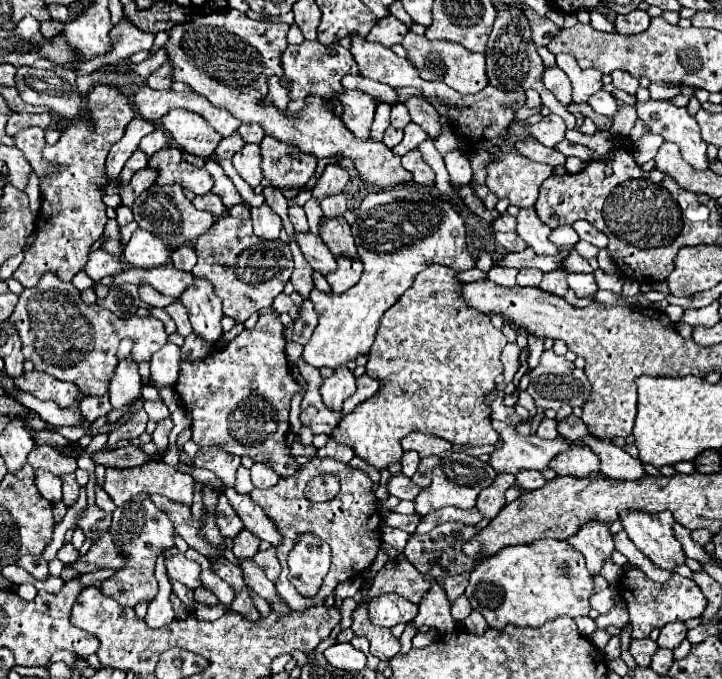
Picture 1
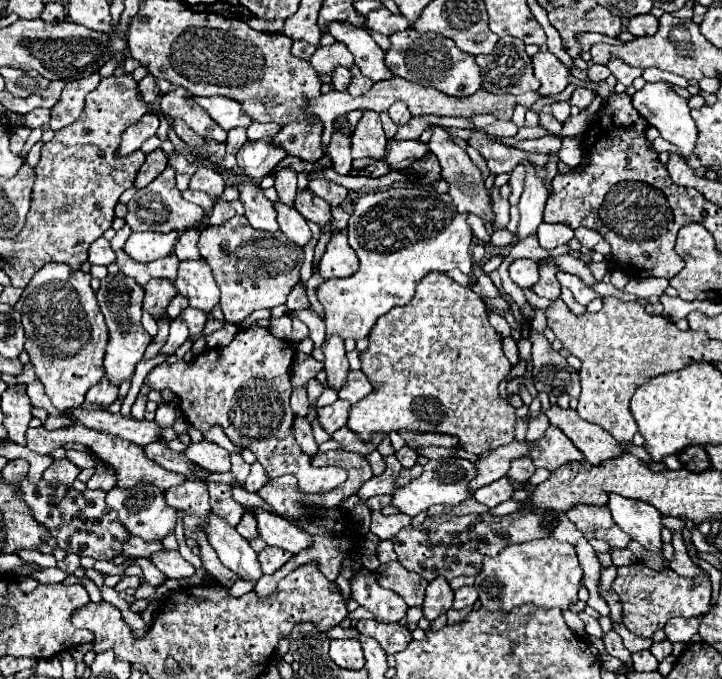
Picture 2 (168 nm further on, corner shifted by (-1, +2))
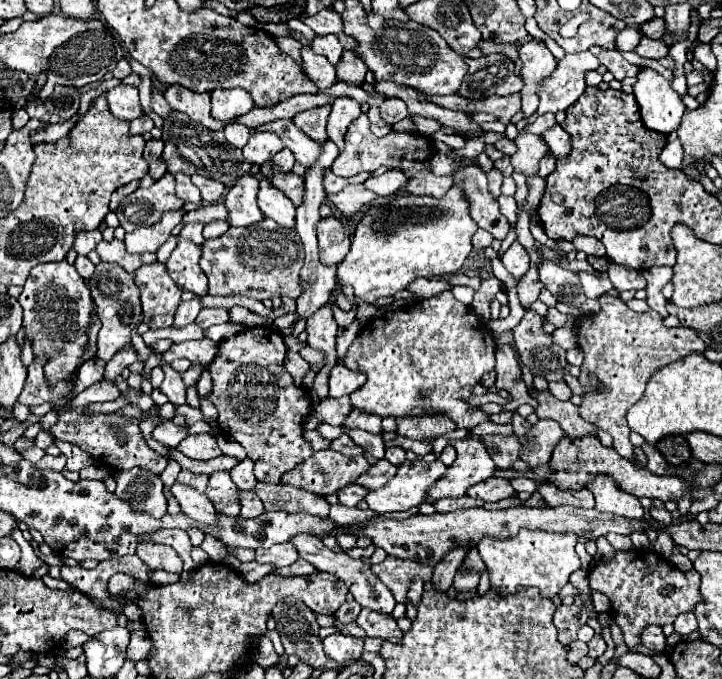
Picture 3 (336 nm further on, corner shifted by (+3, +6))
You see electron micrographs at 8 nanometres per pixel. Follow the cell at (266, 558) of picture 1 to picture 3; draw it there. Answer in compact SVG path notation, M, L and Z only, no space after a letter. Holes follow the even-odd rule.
M292 542L288 544L276 544L272 548L258 548L256 550L256 562L260 564L272 564L272 566L290 566L298 560L298 550Z

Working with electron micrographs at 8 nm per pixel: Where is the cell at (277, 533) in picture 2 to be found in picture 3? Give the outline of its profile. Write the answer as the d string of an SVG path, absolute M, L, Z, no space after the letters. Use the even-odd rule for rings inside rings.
M296 536L296 540L292 540L292 544L296 544L296 550L300 552L300 556L310 562L316 570L320 572L328 572L328 574L334 574L336 578L340 578L348 590L352 592L354 600L364 606L364 608L370 608L370 610L376 610L376 612L384 612L384 614L390 614L396 606L396 600L392 596L392 592L372 574L370 570L370 564L362 562L362 560L354 560L350 558L346 552L332 552L330 548L326 548L322 544L320 538L316 536Z

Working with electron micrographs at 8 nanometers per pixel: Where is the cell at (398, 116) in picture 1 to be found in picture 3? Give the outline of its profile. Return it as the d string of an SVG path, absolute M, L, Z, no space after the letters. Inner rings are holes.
M384 96L384 102L380 106L380 116L386 124L396 124L400 120L404 120L408 116L406 104L400 98L392 98L392 96Z

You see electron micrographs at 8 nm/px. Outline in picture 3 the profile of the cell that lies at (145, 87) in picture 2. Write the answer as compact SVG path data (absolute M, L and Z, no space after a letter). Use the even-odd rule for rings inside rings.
M116 86L112 90L106 92L106 102L108 108L112 112L112 116L116 116L118 120L126 120L132 122L136 120L142 112L140 108L140 100L138 100L138 88L136 86Z

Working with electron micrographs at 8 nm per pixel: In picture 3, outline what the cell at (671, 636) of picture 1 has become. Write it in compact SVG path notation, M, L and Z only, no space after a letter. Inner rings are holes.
M694 612L680 614L680 616L676 618L676 622L674 622L674 630L676 630L676 634L680 634L680 636L688 636L690 632L698 630L698 622L696 622Z

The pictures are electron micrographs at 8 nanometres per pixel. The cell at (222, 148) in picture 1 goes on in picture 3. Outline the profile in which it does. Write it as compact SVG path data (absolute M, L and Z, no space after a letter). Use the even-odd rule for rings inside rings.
M232 122L232 124L226 124L226 126L224 126L224 134L226 134L226 140L228 140L234 148L244 148L244 144L246 144L246 140L248 140L248 136L250 136L250 128Z

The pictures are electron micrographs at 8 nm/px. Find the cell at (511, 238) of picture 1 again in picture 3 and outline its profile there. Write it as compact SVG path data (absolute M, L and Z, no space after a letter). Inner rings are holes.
M478 230L474 236L472 236L472 246L476 250L482 250L482 248L488 248L492 244L492 236L488 236L488 232L484 230Z

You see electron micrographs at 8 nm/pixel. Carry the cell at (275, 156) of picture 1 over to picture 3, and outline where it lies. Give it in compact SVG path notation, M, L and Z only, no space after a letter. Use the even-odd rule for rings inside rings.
M324 104L306 112L300 112L294 116L294 124L306 132L306 136L310 136L312 140L316 140L318 144L324 144L326 136L326 120L330 114L332 104Z

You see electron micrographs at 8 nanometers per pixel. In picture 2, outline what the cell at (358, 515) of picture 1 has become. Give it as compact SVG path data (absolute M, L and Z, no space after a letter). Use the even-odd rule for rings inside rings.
M330 450L330 452L320 452L312 458L312 466L340 466L340 468L346 468L348 470L348 480L344 484L340 484L338 488L334 488L332 492L328 494L302 494L298 492L296 488L296 478L294 476L280 476L280 478L272 478L268 484L264 484L258 492L258 496L274 510L278 512L280 516L284 516L288 522L292 522L294 526L298 526L300 520L308 520L310 524L316 524L318 528L324 528L328 534L324 536L310 536L312 538L312 544L294 554L280 570L276 570L270 578L260 578L254 586L254 592L258 598L272 598L278 594L278 582L288 574L292 572L292 568L300 566L300 564L306 564L308 560L320 560L320 570L324 572L324 576L328 580L336 580L340 576L340 570L342 570L342 560L350 560L350 558L356 558L360 554L360 540L362 540L362 530L360 530L360 524L354 524L354 520L350 518L348 512L344 512L340 508L340 502L346 500L350 494L356 494L360 490L360 486L372 478L372 470L370 470L370 464L366 462L366 458L362 456L354 456L352 452L344 452L344 450Z

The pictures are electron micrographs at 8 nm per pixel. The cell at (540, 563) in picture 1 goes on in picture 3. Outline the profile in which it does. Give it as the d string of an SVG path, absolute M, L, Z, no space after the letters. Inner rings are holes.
M522 528L516 536L498 540L484 536L476 548L490 570L490 582L500 594L514 594L518 588L530 588L536 586L542 596L554 598L564 584L568 584L568 578L572 572L580 568L580 558L574 550L578 542L578 536L572 532L554 534L544 530L528 530Z

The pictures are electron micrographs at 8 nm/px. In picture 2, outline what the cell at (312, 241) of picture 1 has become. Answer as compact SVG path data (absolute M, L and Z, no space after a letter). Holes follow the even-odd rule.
M276 202L274 206L276 206L276 212L278 212L280 230L282 230L292 242L296 242L298 246L304 248L304 246L312 240L312 230L308 228L304 216L300 216L298 210L284 206L282 202Z

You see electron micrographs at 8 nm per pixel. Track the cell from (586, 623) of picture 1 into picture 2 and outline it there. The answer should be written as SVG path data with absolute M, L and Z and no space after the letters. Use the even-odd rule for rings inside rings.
M563 610L562 614L568 627L575 633L585 634L585 625L578 614L570 610Z

